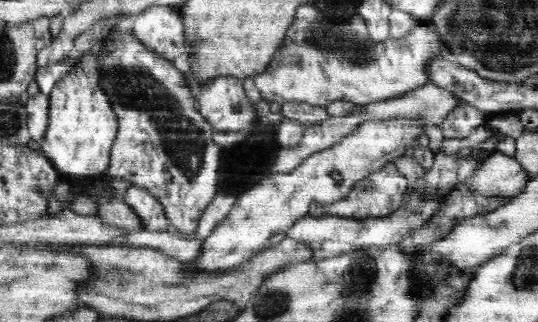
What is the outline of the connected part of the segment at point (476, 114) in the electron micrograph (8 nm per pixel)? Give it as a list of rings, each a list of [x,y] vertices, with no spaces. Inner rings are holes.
[[[468,103],[456,105],[443,120],[440,128],[444,138],[466,138],[481,125],[484,115],[481,110]]]

